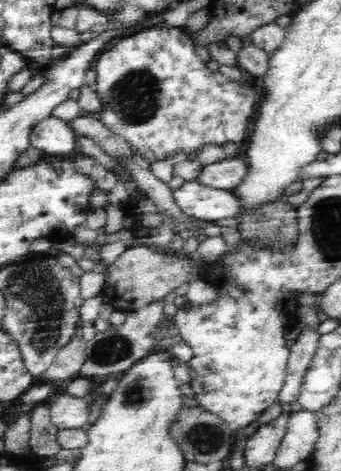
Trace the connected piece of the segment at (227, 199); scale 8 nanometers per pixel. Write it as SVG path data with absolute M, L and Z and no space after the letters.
M194 181L182 183L172 195L185 215L202 221L236 217L242 211L241 202L230 190L214 189Z

